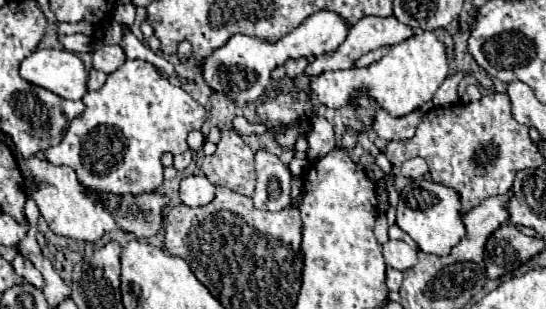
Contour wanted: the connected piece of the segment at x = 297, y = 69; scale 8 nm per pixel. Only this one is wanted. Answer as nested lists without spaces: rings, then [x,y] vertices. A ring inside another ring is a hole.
[[[300,59],[300,61],[288,61],[288,65],[284,65],[284,69],[286,69],[286,75],[290,77],[290,79],[298,79],[298,77],[302,77],[304,73],[304,67],[308,65],[308,61],[306,59]]]

